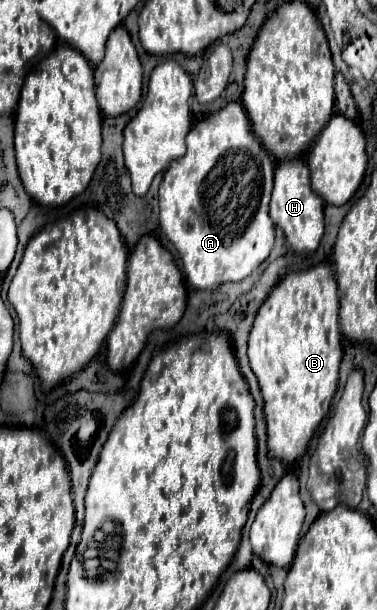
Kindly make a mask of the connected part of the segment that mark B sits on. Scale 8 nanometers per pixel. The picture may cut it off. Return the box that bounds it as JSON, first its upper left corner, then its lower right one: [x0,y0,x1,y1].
[248,264,342,468]

